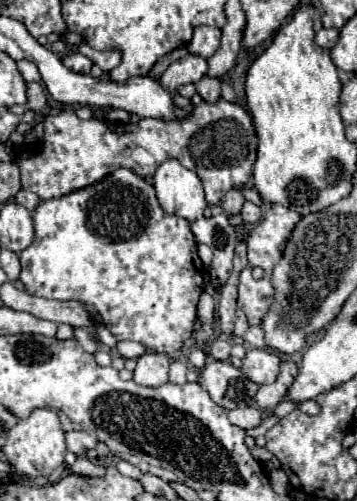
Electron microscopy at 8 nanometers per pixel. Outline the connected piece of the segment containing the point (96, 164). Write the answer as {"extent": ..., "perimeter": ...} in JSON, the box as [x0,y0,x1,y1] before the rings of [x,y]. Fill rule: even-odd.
{"extent":[18,94,256,204],"perimeter":[[[176,94],[176,102],[178,102],[178,108],[188,110],[188,116],[182,118],[182,120],[180,118],[174,118],[174,120],[146,118],[146,120],[140,120],[138,124],[112,124],[108,120],[98,120],[98,118],[80,120],[72,108],[64,108],[56,116],[52,116],[52,114],[46,116],[42,152],[38,152],[38,154],[34,154],[34,156],[30,156],[26,160],[18,160],[18,164],[22,168],[22,188],[38,194],[42,200],[50,200],[50,198],[60,198],[64,194],[70,194],[70,192],[74,192],[78,188],[90,186],[90,184],[102,180],[114,168],[126,166],[126,168],[134,170],[138,176],[146,178],[146,176],[152,176],[156,172],[156,166],[160,166],[164,160],[176,158],[188,170],[192,170],[192,172],[196,170],[196,174],[204,182],[208,204],[220,204],[220,200],[226,196],[228,190],[246,186],[250,176],[252,176],[252,166],[256,162],[256,128],[254,128],[254,120],[252,120],[250,112],[246,108],[242,108],[238,102],[226,102],[224,98],[220,98],[214,104],[200,102],[198,106],[194,106],[190,98],[184,98],[184,96]],[[138,146],[144,148],[146,152],[154,154],[154,164],[140,166],[132,158],[132,152]]]}

